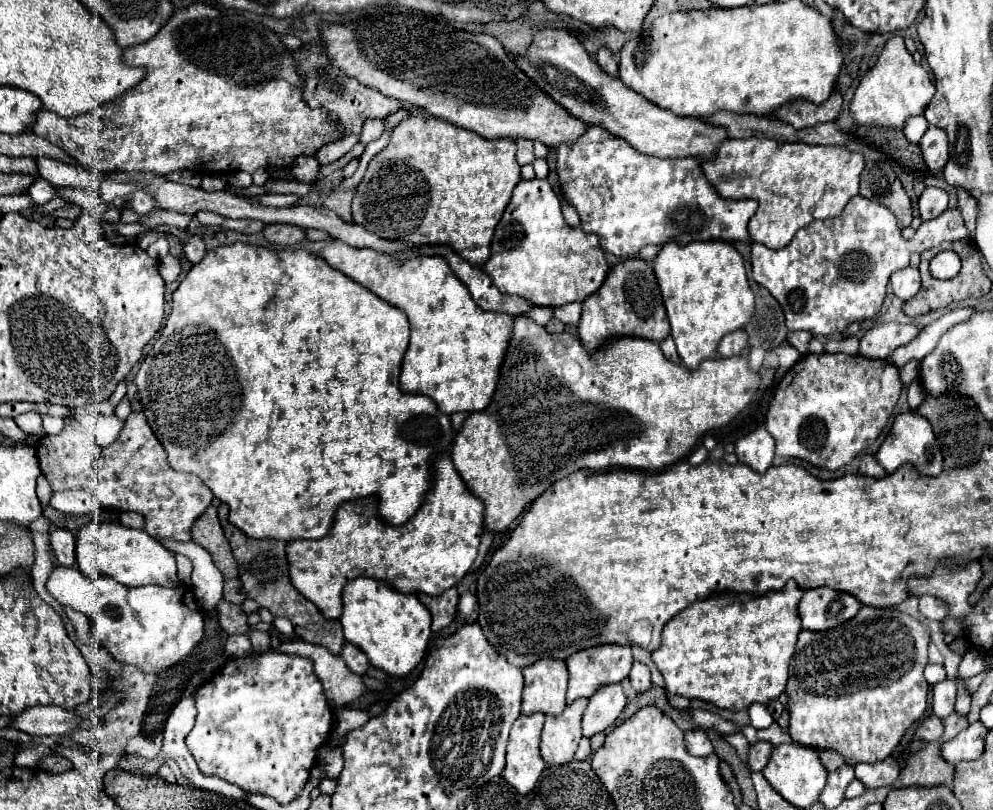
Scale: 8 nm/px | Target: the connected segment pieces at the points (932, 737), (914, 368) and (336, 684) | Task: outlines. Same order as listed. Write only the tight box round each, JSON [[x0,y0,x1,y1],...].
[[914,714,944,742],[900,362,918,386],[278,640,366,708]]

